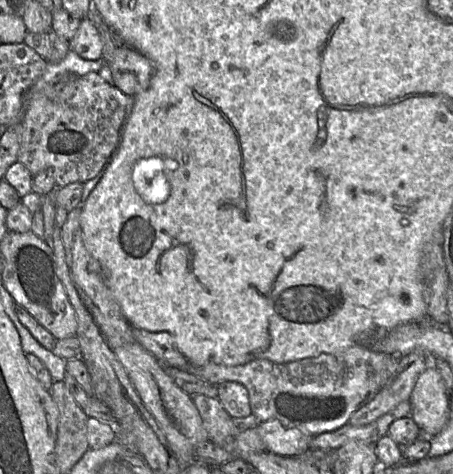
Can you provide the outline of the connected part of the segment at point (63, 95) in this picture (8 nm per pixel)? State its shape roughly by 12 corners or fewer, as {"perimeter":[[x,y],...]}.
{"perimeter":[[98,72],[37,81],[17,162],[56,187],[116,151],[129,96]]}

